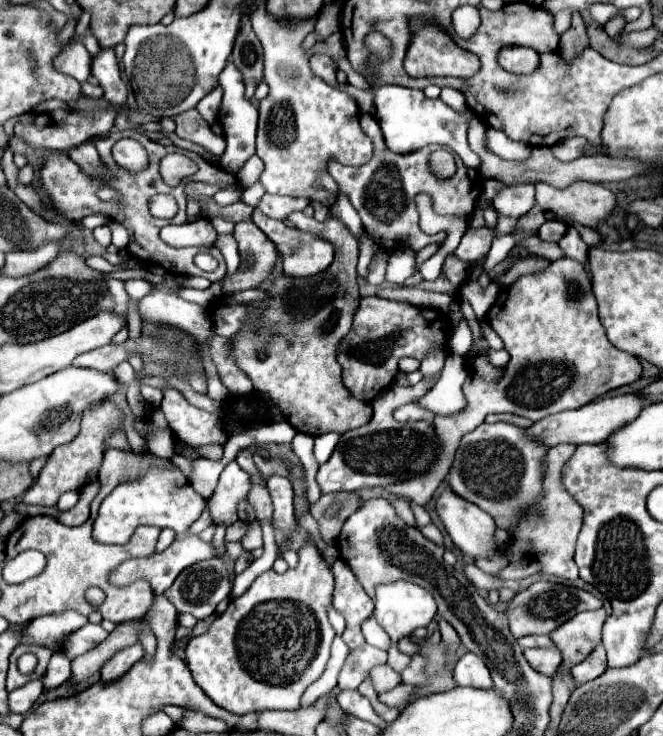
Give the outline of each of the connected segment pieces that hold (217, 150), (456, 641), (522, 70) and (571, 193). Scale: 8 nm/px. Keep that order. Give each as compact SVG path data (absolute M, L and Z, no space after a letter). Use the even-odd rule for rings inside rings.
M190 109L176 117L176 135L202 145L206 151L210 151L216 157L222 157L222 153L226 149L224 139L220 135L212 133L210 125L200 117L200 113L196 109Z
M440 619L438 627L440 627L440 633L442 633L442 641L446 645L460 645L460 637L456 635L456 631L454 631L454 627L450 623L446 623L444 619Z
M512 45L512 47L504 47L500 51L500 65L510 71L510 73L518 73L518 75L528 75L532 71L536 71L536 67L540 67L540 55L538 51L530 49L530 47L520 47L520 45Z
M538 181L535 184L535 190L536 205L532 207L532 211L528 211L528 215L520 217L518 229L534 231L534 229L538 229L540 223L548 221L548 217L555 217L557 220L564 218L566 223L576 221L584 226L596 227L600 223L604 223L616 209L616 195L598 183L572 183L572 187L568 187L568 189L556 189L548 183ZM544 195L548 195L548 197L544 197Z

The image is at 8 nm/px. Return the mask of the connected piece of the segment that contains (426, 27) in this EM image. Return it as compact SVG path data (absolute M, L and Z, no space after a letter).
M426 17L412 19L412 43L404 59L406 73L412 77L452 76L472 77L476 71L480 71L480 59L472 55L470 51L458 47L438 25L428 21Z

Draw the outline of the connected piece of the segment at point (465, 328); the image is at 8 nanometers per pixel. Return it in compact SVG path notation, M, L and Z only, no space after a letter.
M462 319L462 321L456 323L456 327L452 329L448 347L450 347L450 351L456 353L456 355L466 355L466 353L470 351L470 347L472 347L472 341L474 341L474 337L472 337L470 325L468 325L466 319Z

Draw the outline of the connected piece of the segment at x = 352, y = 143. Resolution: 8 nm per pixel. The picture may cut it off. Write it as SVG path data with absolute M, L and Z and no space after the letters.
M262 1L256 9L250 11L250 21L252 21L254 33L258 35L264 47L264 83L270 87L268 95L260 101L256 151L266 165L260 177L260 183L266 193L304 197L310 203L322 203L326 207L332 207L336 203L336 195L316 185L318 173L328 171L328 163L332 159L342 165L362 165L362 163L368 163L372 157L372 141L368 139L368 135L364 135L360 127L358 103L344 89L328 85L324 79L314 75L308 65L308 55L306 55L306 49L302 47L302 41L310 31L314 31L318 15L316 19L304 19L304 23L276 19L276 15L268 15L266 1Z

